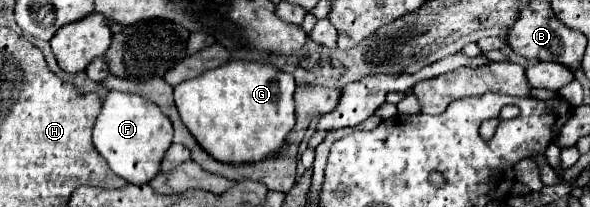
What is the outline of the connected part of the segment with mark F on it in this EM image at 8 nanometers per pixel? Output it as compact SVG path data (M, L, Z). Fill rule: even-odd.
M109 91L101 115L93 127L93 145L107 159L115 175L133 185L149 183L159 173L163 155L167 153L171 141L173 125L161 109L155 107L155 103L143 99L141 95Z

